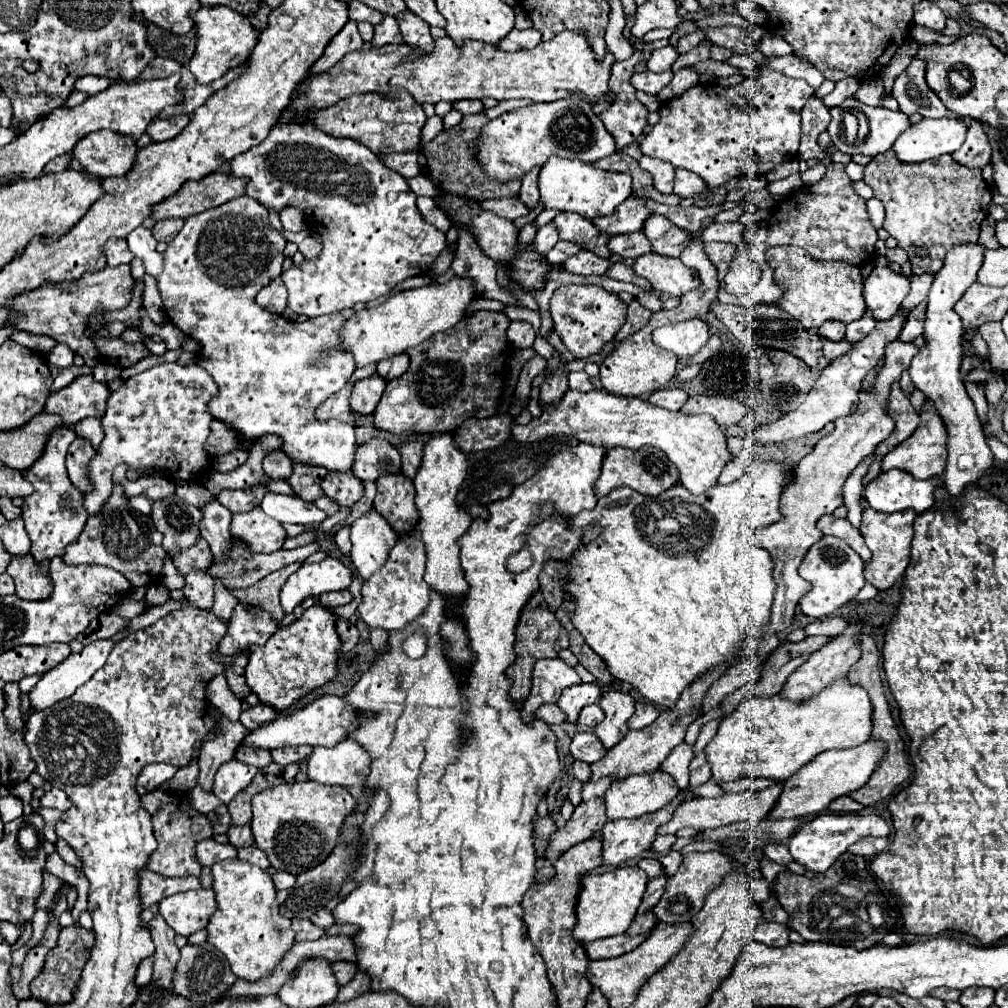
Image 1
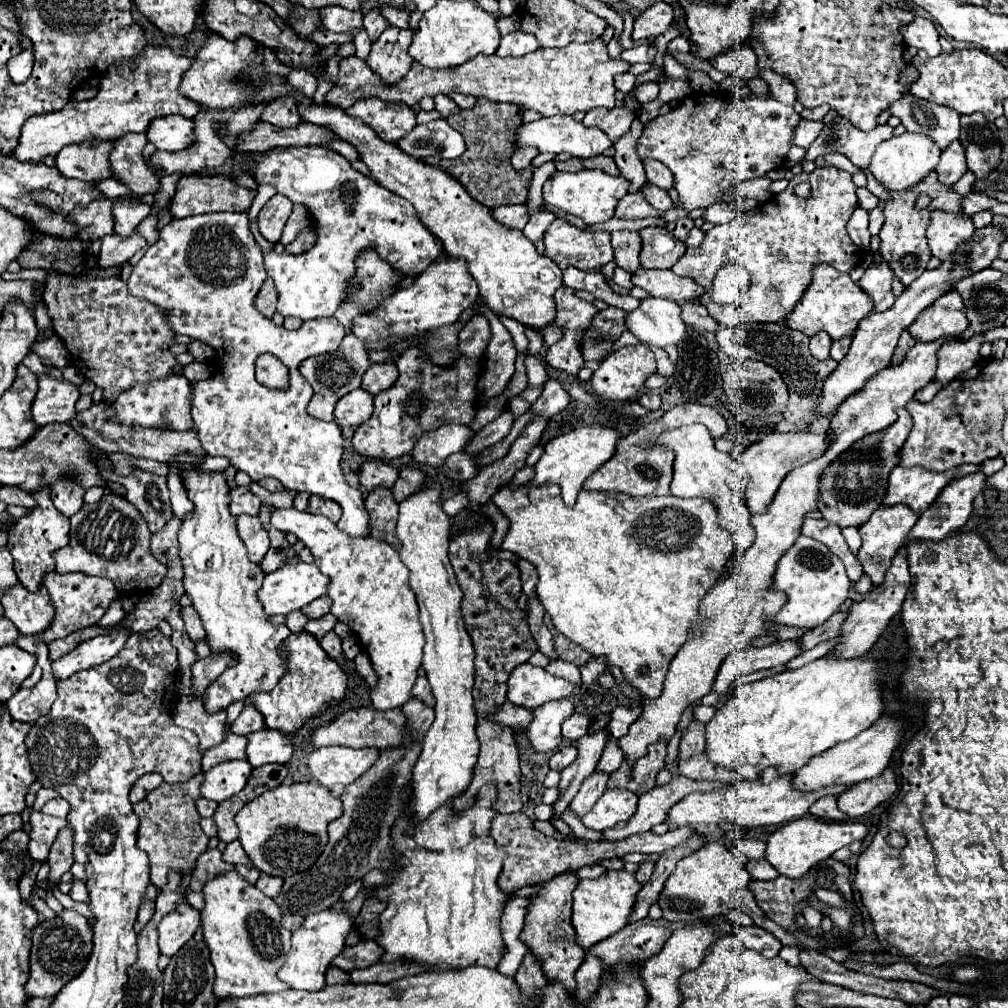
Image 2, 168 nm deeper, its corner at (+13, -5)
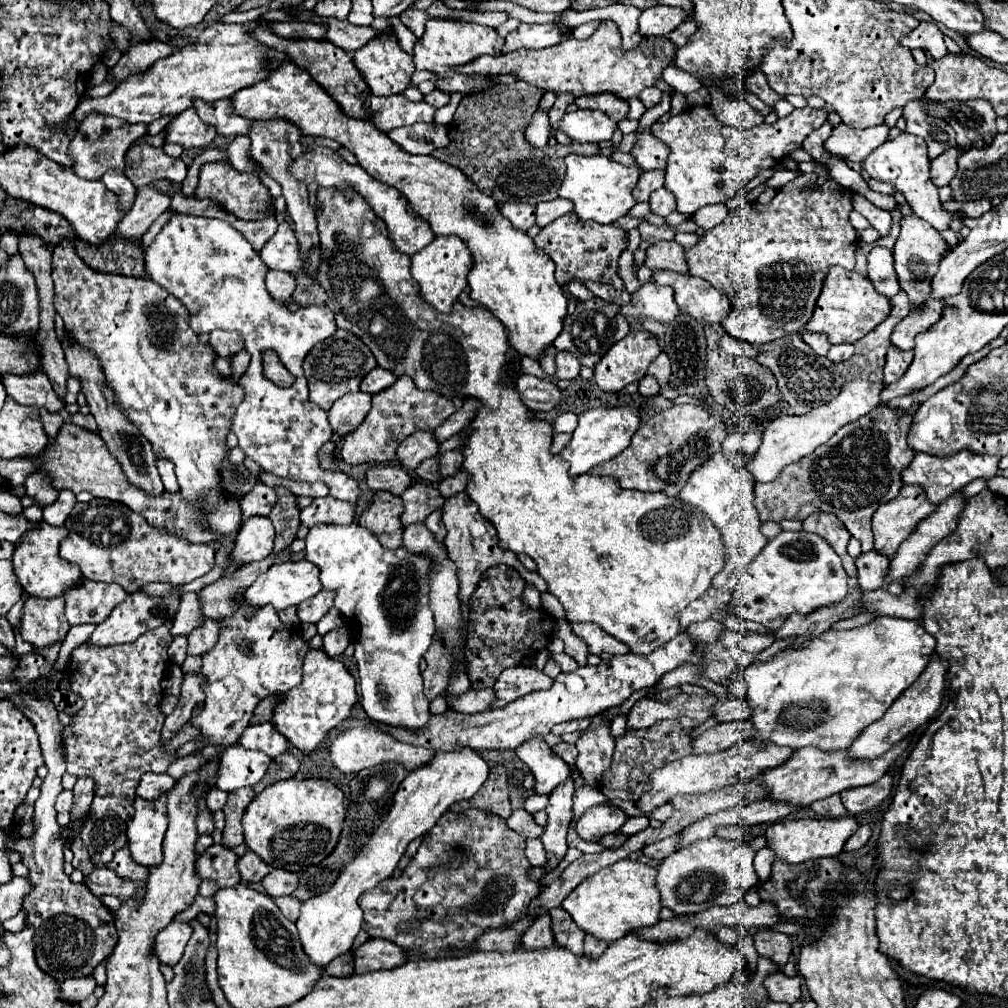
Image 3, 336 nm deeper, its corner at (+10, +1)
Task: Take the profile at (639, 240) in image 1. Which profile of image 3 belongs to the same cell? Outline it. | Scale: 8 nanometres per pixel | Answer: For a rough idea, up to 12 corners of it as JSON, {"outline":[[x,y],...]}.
{"outline":[[641,223],[641,239],[651,245],[673,241],[675,229]]}

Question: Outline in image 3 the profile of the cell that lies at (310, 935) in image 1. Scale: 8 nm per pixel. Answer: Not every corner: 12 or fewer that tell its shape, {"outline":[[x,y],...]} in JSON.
{"outline":[[293,895],[275,897],[277,907],[289,921],[297,921],[301,901]]}

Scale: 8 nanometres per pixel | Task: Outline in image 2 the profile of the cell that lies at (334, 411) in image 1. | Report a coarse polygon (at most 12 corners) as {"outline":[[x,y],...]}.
{"outline":[[360,339],[310,357],[298,371],[316,387],[308,415],[334,421],[336,401],[370,365]]}

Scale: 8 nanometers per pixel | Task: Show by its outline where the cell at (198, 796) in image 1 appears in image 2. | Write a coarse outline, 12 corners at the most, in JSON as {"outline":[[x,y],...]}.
{"outline":[[196,799],[200,817],[212,817],[218,803]]}

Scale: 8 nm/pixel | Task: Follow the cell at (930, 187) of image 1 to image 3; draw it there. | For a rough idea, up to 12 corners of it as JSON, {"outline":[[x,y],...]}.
{"outline":[[903,217],[895,271],[911,305],[929,297],[951,249],[937,229]]}

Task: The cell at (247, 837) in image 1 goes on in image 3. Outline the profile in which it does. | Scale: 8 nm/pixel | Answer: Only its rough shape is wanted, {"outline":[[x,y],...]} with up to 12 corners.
{"outline":[[253,851],[237,863],[241,879],[261,883],[271,871]]}

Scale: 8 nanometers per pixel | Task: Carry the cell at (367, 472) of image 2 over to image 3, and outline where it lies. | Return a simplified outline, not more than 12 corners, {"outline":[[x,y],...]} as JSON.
{"outline":[[373,465],[367,485],[401,495],[413,479],[399,465]]}

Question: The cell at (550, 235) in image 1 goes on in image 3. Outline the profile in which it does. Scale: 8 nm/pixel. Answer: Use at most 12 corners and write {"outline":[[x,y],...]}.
{"outline":[[561,197],[537,205],[537,225],[545,227],[571,213],[573,203]]}

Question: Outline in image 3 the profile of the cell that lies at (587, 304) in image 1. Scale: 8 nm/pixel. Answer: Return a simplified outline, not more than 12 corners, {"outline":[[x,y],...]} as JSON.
{"outline":[[557,353],[557,379],[575,379],[581,363],[571,353]]}

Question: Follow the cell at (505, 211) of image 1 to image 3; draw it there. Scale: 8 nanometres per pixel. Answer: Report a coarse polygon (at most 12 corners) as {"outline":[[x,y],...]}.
{"outline":[[525,203],[501,207],[515,229],[527,231],[535,223],[535,207]]}

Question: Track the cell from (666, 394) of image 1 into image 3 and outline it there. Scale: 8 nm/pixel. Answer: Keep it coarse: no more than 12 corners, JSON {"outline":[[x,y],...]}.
{"outline":[[651,375],[639,381],[639,393],[645,397],[659,393],[659,383]]}

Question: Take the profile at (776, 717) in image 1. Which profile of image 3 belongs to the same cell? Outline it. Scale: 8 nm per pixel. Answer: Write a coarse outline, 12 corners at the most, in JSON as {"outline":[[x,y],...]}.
{"outline":[[919,621],[797,637],[743,671],[753,739],[847,749],[935,651]]}

